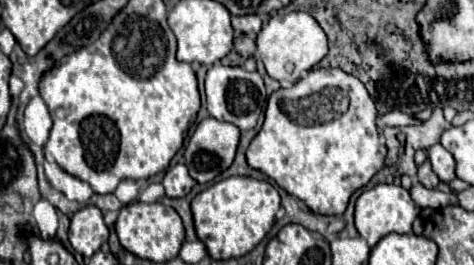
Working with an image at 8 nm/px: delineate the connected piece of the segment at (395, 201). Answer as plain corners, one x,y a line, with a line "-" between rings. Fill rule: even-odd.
376,184
370,190
364,190
356,200
356,230
358,234
368,242
368,246
376,246
380,238
384,238
390,232
396,234
410,234
412,222
418,216
418,210
414,208
414,202
410,198
410,192
402,186
394,184

